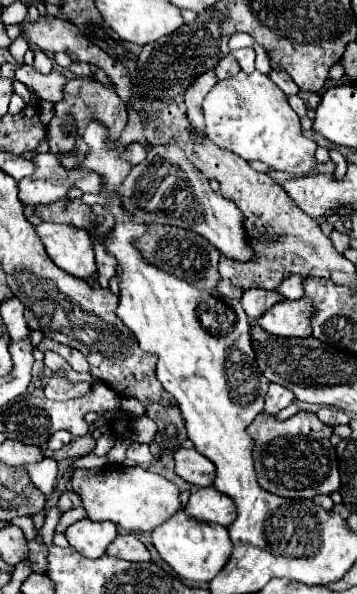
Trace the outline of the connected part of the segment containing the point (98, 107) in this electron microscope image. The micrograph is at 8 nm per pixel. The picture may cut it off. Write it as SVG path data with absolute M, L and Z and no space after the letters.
M71 76L71 78L67 80L67 86L63 88L63 92L65 92L63 100L61 100L61 102L55 102L55 114L67 114L67 112L71 112L71 114L75 116L75 120L77 120L77 126L79 126L79 138L77 138L77 150L79 150L79 152L77 152L75 156L71 156L69 160L61 160L65 168L73 168L75 162L79 162L79 158L83 158L83 152L87 150L85 142L81 140L81 134L83 134L83 130L85 130L89 118L91 118L91 116L99 118L99 120L109 128L109 138L111 138L111 140L113 140L113 138L117 140L117 138L121 136L121 130L123 130L125 124L127 124L127 114L129 114L129 110L127 110L127 104L115 94L115 88L113 88L111 82L109 82L109 84L101 84L101 82L97 82L97 80L89 80L89 78L81 78L81 76Z

